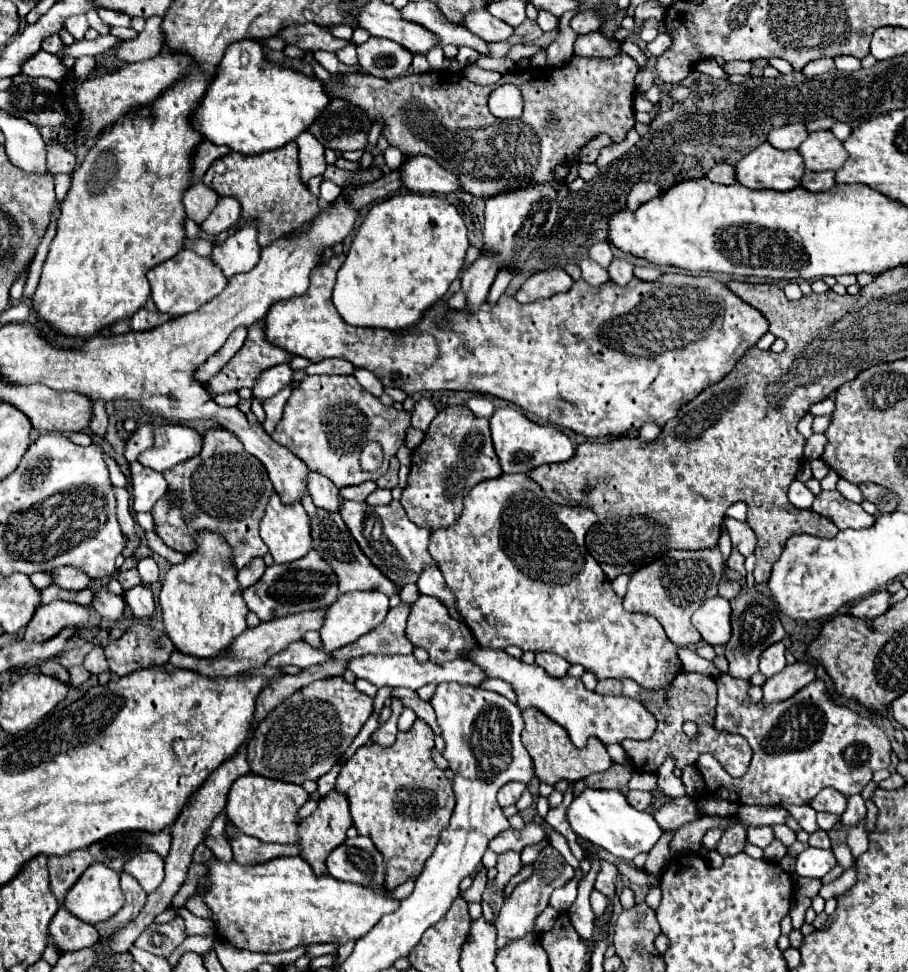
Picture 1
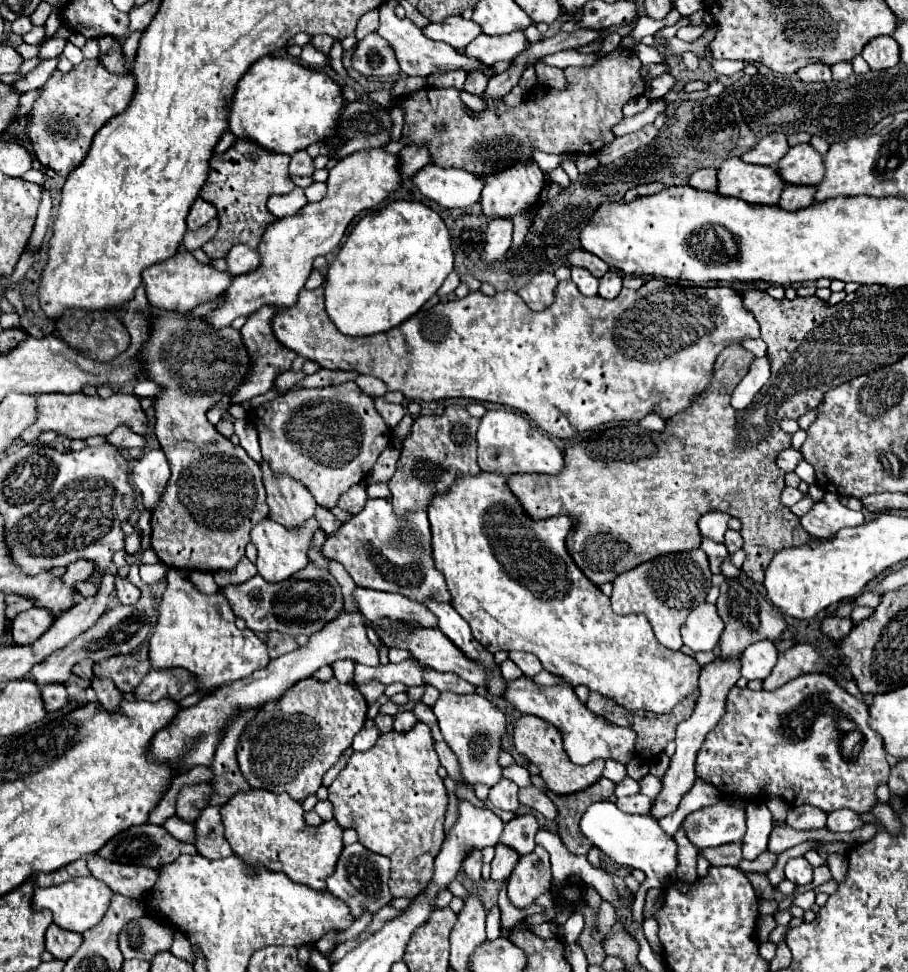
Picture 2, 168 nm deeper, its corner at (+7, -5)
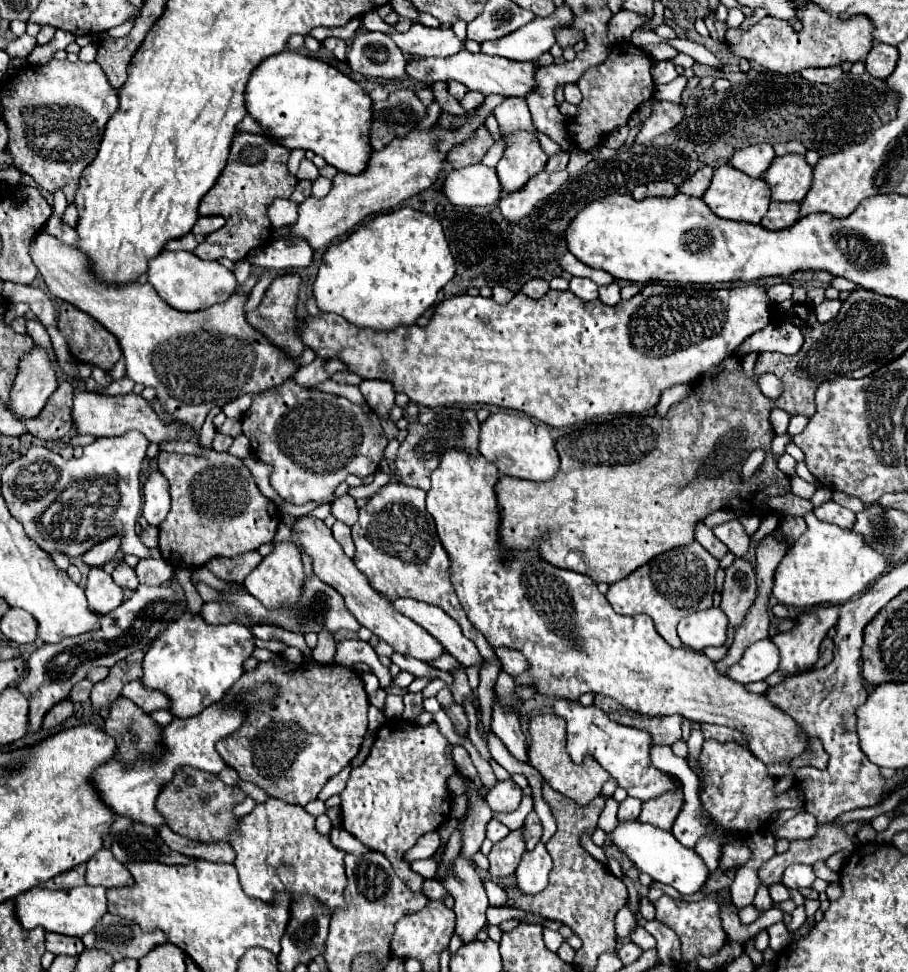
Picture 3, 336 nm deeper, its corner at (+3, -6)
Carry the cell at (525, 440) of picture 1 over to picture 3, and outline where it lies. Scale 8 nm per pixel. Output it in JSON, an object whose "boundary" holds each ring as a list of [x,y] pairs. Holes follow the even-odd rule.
{"boundary":[[[494,413],[482,423],[480,431],[480,455],[494,463],[500,475],[530,479],[530,481],[550,481],[556,477],[560,467],[560,457],[544,425],[530,421],[528,417],[518,417],[512,413]]]}

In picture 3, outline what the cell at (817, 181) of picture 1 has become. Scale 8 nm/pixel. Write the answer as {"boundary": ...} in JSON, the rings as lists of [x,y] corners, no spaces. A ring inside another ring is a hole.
{"boundary":[[[770,203],[768,213],[762,219],[762,225],[768,229],[784,229],[798,221],[800,203]]]}

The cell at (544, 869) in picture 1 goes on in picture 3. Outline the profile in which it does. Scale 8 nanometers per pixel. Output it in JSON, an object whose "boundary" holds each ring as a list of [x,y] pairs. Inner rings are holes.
{"boundary":[[[538,843],[532,851],[524,851],[522,861],[516,869],[518,889],[522,893],[538,893],[546,889],[550,869],[552,869],[552,859],[544,843]]]}

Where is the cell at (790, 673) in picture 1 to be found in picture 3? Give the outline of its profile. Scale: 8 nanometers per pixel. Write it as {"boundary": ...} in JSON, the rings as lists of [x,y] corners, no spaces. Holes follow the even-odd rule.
{"boundary":[[[832,605],[828,609],[818,609],[806,613],[798,619],[796,627],[788,633],[778,633],[772,637],[776,647],[780,649],[780,671],[786,675],[794,675],[798,671],[814,669],[820,657],[820,643],[826,637],[828,629],[838,621],[840,605]],[[818,613],[818,615],[814,615]],[[826,615],[830,615],[826,619]]]}

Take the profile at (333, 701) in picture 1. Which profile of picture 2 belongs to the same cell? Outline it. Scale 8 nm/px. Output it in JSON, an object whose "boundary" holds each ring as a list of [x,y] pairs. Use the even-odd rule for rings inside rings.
{"boundary":[[[304,678],[296,682],[278,702],[268,702],[248,722],[236,746],[242,776],[252,788],[274,794],[286,792],[304,800],[322,786],[322,776],[332,768],[352,738],[366,722],[368,704],[356,684],[342,684],[336,678],[318,682]]]}

